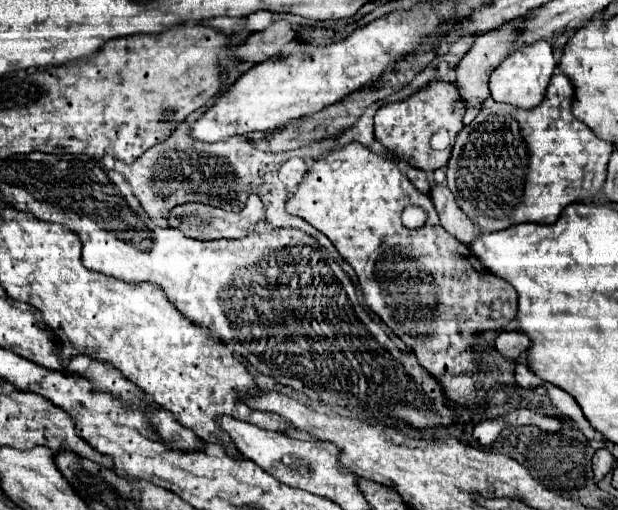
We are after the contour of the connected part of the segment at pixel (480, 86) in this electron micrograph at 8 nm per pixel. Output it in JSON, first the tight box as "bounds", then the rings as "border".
{"bounds":[456,18,524,106],"border":[[[516,18],[516,20],[510,20],[510,22],[504,22],[500,28],[496,30],[490,30],[490,32],[484,32],[480,36],[476,36],[474,40],[474,46],[470,48],[470,52],[464,54],[464,58],[460,60],[458,68],[456,68],[456,84],[458,84],[458,90],[464,98],[464,102],[468,106],[482,106],[484,100],[490,96],[490,90],[488,90],[488,78],[490,78],[490,72],[502,62],[502,58],[506,58],[516,46],[516,38],[520,36],[520,22],[524,22],[524,18]]]}

